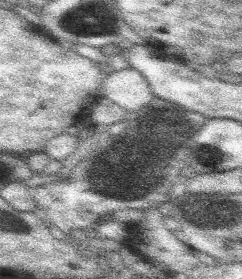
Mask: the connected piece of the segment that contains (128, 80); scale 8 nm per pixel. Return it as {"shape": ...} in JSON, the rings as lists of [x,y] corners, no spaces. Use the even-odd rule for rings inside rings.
{"shape":[[[131,67],[114,70],[113,75],[105,79],[103,95],[113,103],[125,108],[129,113],[139,111],[147,103],[151,103],[156,95],[143,73]]]}

